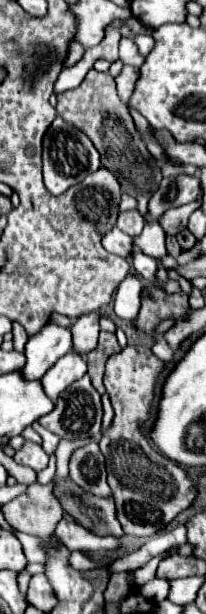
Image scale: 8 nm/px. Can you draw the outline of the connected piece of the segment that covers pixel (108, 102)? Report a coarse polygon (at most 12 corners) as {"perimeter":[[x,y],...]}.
{"perimeter":[[108,72],[58,96],[122,190],[146,204],[160,164],[146,150]]}

